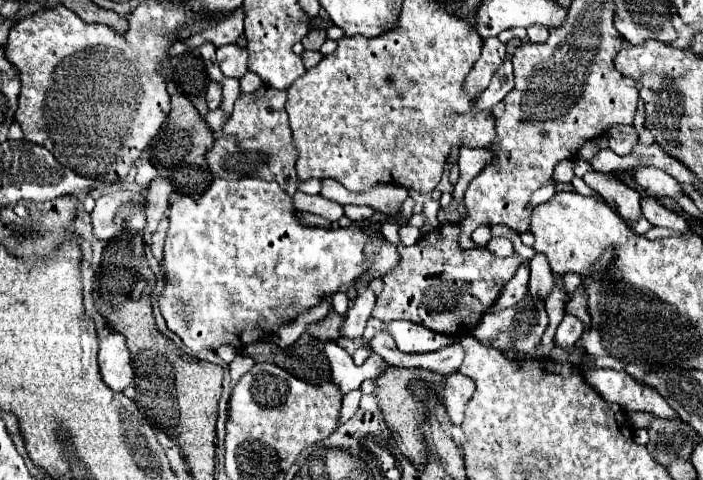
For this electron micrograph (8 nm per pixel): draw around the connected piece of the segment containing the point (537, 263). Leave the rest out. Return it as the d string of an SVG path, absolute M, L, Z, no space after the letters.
M535 255L529 261L529 269L531 269L529 293L539 295L539 297L547 297L553 283L555 283L553 273L549 273L549 261L545 261L545 257L541 257L541 255Z

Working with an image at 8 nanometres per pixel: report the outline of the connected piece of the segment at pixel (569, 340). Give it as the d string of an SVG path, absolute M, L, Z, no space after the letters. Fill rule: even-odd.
M565 315L561 325L557 327L557 335L555 335L555 343L557 347L565 347L565 349L571 349L575 345L575 341L581 337L583 333L583 323L575 317L575 315Z

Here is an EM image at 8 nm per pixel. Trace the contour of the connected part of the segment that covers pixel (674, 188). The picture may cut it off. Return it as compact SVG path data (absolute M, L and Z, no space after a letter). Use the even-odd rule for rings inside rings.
M637 167L637 169L629 169L629 173L633 175L633 181L647 195L651 195L655 199L685 195L685 191L681 189L679 181L675 181L671 175L667 175L665 171L655 169L655 167Z

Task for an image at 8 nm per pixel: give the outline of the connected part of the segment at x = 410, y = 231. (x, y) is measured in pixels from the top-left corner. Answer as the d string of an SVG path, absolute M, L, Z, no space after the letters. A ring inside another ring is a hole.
M404 225L399 229L399 236L405 246L411 246L415 245L415 243L421 239L421 231L419 231L419 227Z

